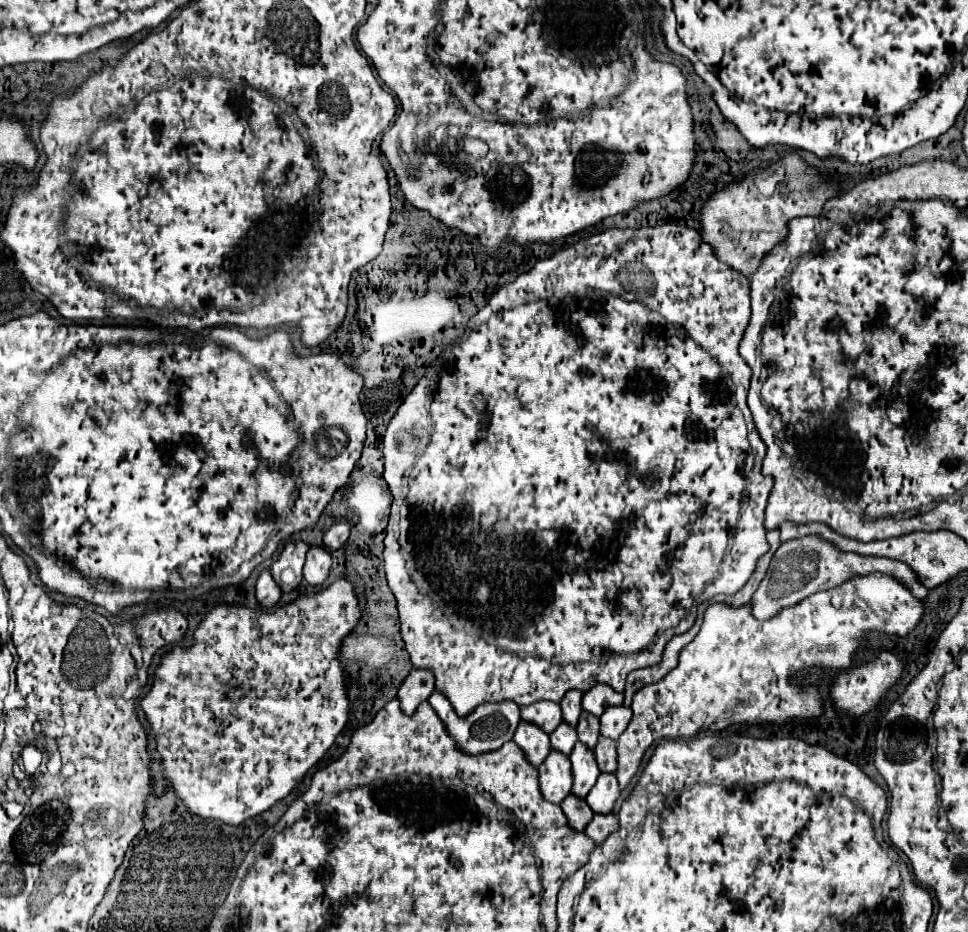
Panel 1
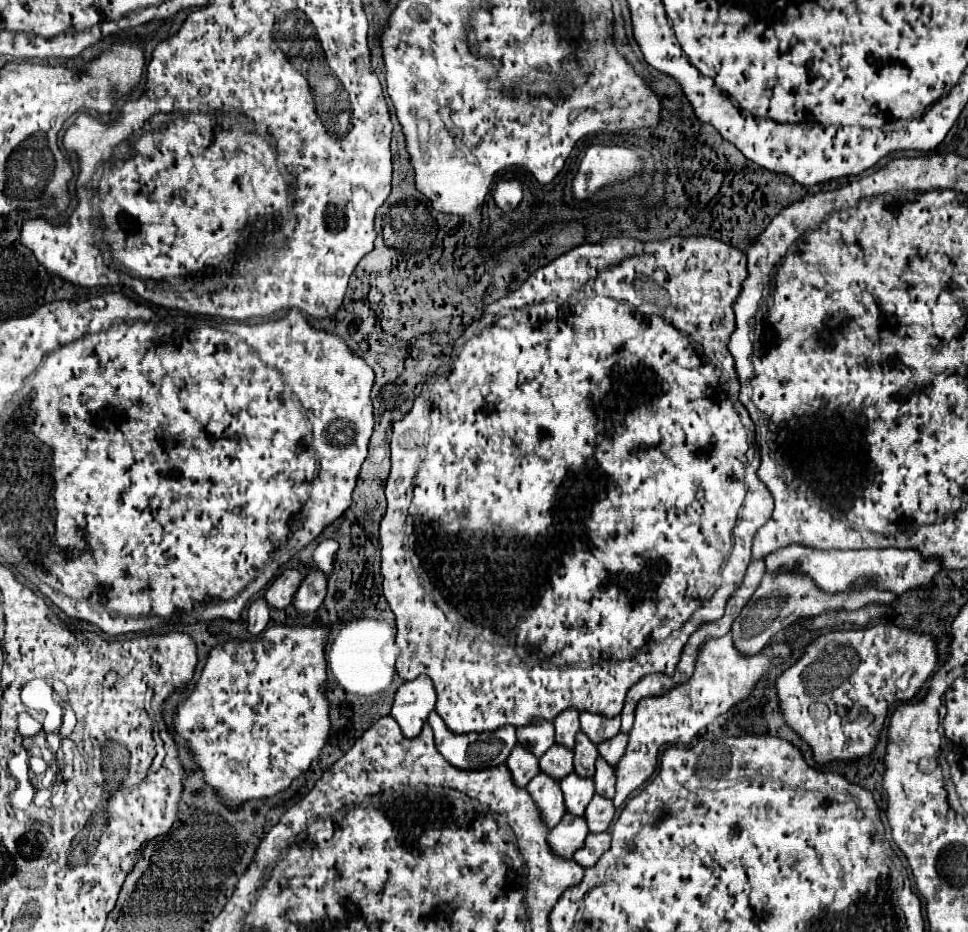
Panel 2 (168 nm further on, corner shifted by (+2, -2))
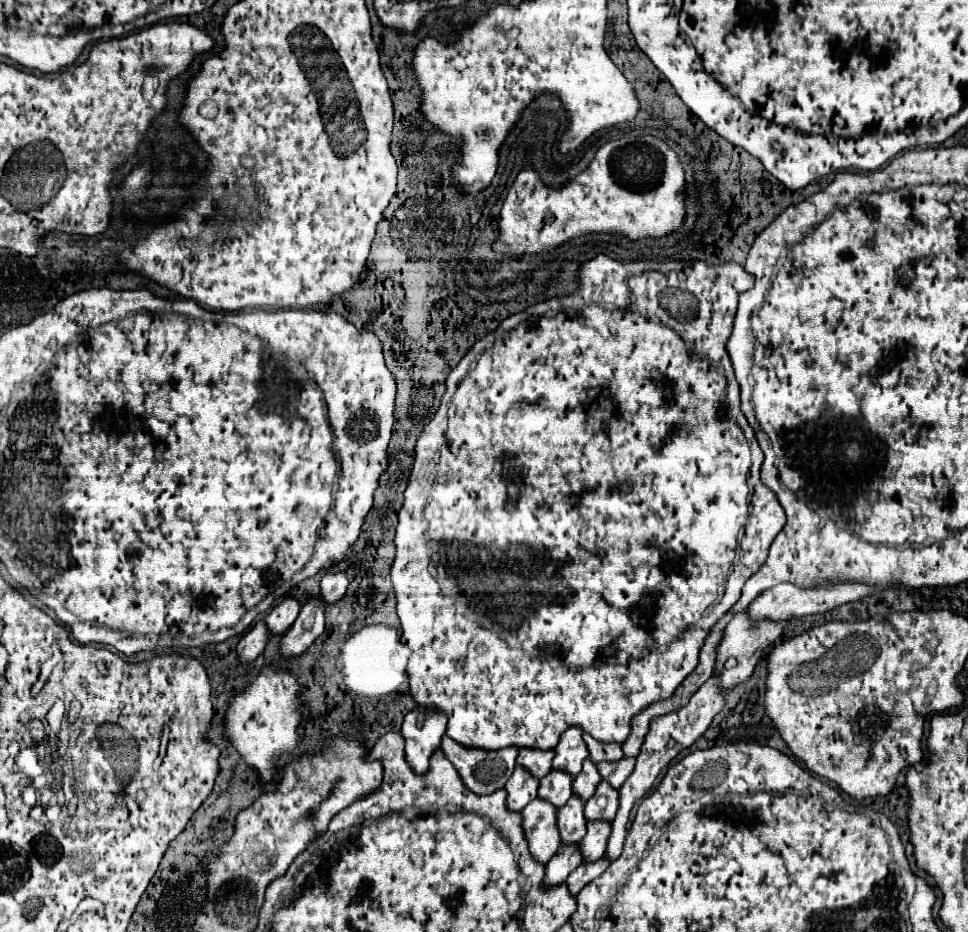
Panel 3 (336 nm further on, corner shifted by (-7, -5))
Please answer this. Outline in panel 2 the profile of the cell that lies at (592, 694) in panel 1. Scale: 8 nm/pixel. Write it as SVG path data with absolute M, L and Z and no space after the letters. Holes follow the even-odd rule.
M581 714L581 732L593 744L601 744L617 736L619 718L601 718L599 714Z

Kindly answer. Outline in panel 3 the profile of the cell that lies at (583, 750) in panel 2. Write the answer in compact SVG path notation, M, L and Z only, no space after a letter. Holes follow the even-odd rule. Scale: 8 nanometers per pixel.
M586 759L586 761L584 761L584 769L582 769L582 771L578 773L578 777L574 779L572 791L578 793L578 795L582 795L582 799L586 801L588 797L592 797L592 793L594 793L594 789L598 787L600 779L602 779L602 777L598 777L598 769L596 769L594 761Z

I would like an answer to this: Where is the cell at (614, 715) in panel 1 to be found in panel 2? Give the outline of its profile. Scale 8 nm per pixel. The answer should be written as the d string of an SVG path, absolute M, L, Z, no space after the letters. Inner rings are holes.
M617 734L617 738L611 738L609 742L603 742L599 748L597 748L597 752L599 752L599 756L609 764L609 766L617 766L617 762L621 760L621 756L625 754L625 748L627 748L627 742L629 742L629 738L627 738L627 734Z

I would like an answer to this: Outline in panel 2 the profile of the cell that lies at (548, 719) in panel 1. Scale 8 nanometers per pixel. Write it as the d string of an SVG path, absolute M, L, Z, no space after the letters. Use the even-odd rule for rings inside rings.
M545 722L545 726L523 726L517 730L517 742L541 758L555 744L553 724Z

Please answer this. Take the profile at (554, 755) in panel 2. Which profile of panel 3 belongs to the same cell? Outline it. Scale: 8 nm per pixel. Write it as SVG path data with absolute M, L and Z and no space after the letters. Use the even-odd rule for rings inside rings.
M552 769L546 777L540 779L540 789L538 789L538 797L554 803L556 807L566 805L566 801L572 795L572 777L570 773L562 773L558 769Z

